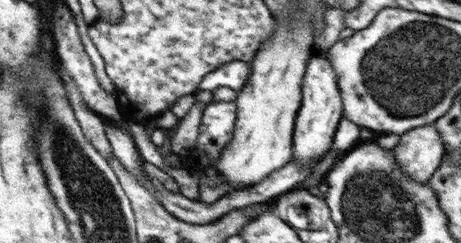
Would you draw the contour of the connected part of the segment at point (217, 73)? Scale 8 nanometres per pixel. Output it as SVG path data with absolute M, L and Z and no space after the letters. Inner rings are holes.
M242 60L221 65L218 69L207 73L201 82L202 90L210 90L212 93L216 88L229 87L239 92L247 82L247 77L251 72L251 65Z

